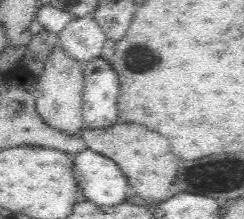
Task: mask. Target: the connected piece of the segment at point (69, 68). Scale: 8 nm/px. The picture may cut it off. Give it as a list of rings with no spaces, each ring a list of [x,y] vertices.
[[[60,46],[53,48],[36,86],[38,96],[35,96],[36,111],[48,127],[55,130],[79,135],[84,128],[82,119],[83,94],[83,67],[84,65],[71,59]]]

